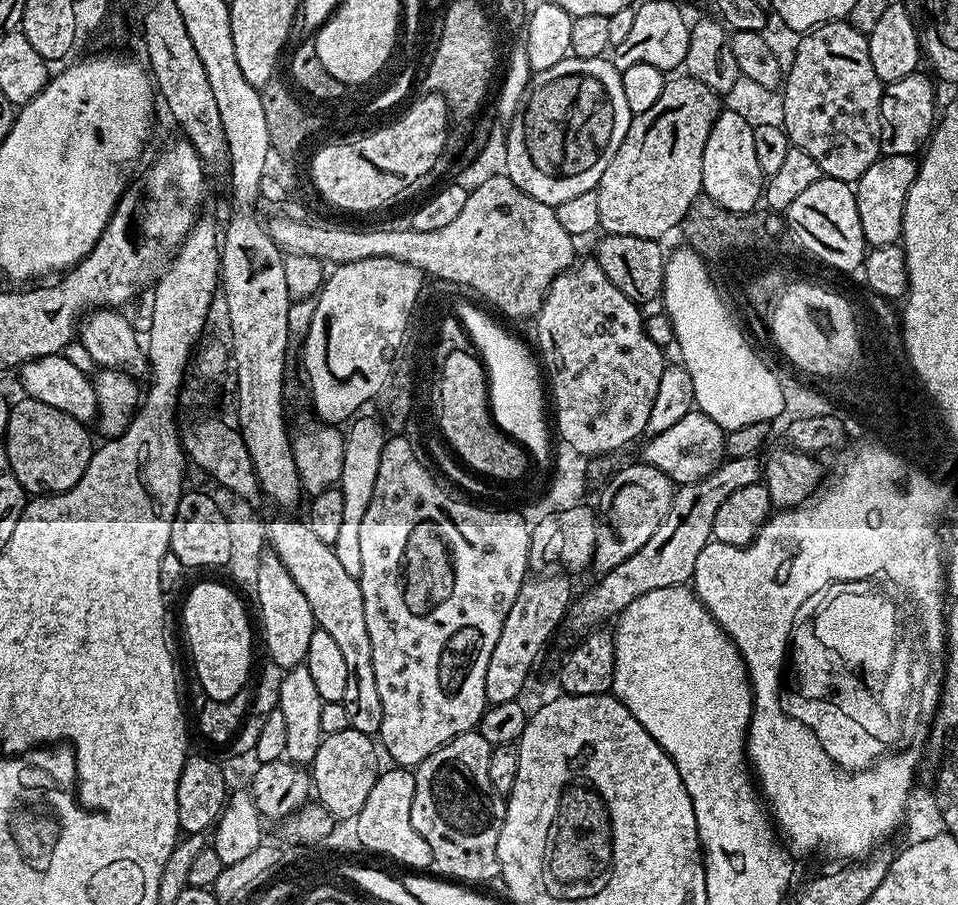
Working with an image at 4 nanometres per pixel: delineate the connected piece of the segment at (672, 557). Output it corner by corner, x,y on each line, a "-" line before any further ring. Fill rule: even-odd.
759,455
746,458
728,458
717,466
706,478
693,484
682,484
675,489
672,505
658,530
650,537
650,542
638,550
638,554
630,554
622,566
614,566
614,570
603,573
600,580
589,592
575,597
568,605
566,628
572,632
587,633
601,627
603,620
611,621
619,617
626,606
630,606
642,594
650,594
650,590
663,588
679,588
687,585
694,574
694,562
698,562
698,554
712,540
714,514
718,514
718,506
734,494
742,486
761,483
762,460

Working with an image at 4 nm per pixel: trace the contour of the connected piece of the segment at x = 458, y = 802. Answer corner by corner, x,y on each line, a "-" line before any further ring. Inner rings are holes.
478,730
463,732
446,742
430,758
416,765
416,781
414,782
414,802
410,806
410,822
414,822
414,830
426,838
430,846
432,863
441,877
451,878
456,882
472,882
468,880
496,880
500,874
498,862
498,836
502,831
505,801
501,793
492,786
488,771
494,745
486,742

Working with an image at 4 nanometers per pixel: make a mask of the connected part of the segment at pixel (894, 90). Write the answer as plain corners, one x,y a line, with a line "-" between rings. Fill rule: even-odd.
917,70
906,78
884,84
880,107
880,151
885,156
915,157
927,145
938,123
936,92
922,72

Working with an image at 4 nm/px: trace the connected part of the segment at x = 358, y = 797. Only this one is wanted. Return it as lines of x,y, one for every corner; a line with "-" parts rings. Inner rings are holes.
353,728
330,734
321,740
318,754
314,754
310,765
312,788
315,799
337,821
355,821
362,810
376,777
382,771
382,763
380,764
379,758
376,757
376,748
378,752
378,744
373,737

